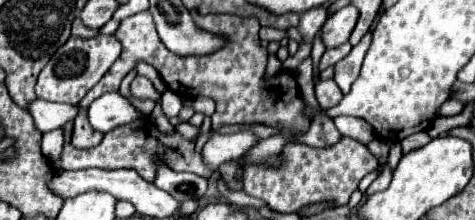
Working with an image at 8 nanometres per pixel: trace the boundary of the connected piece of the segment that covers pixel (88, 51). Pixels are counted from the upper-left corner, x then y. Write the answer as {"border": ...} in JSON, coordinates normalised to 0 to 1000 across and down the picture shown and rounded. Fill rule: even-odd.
{"border":[[[213,159],[196,177],[145,168],[141,195],[112,241],[103,286],[82,332],[74,377],[74,423],[82,450],[95,459],[162,477],[179,441],[179,423],[225,332],[225,314],[246,277],[251,250],[255,250],[255,195],[246,186],[242,159]]]}

